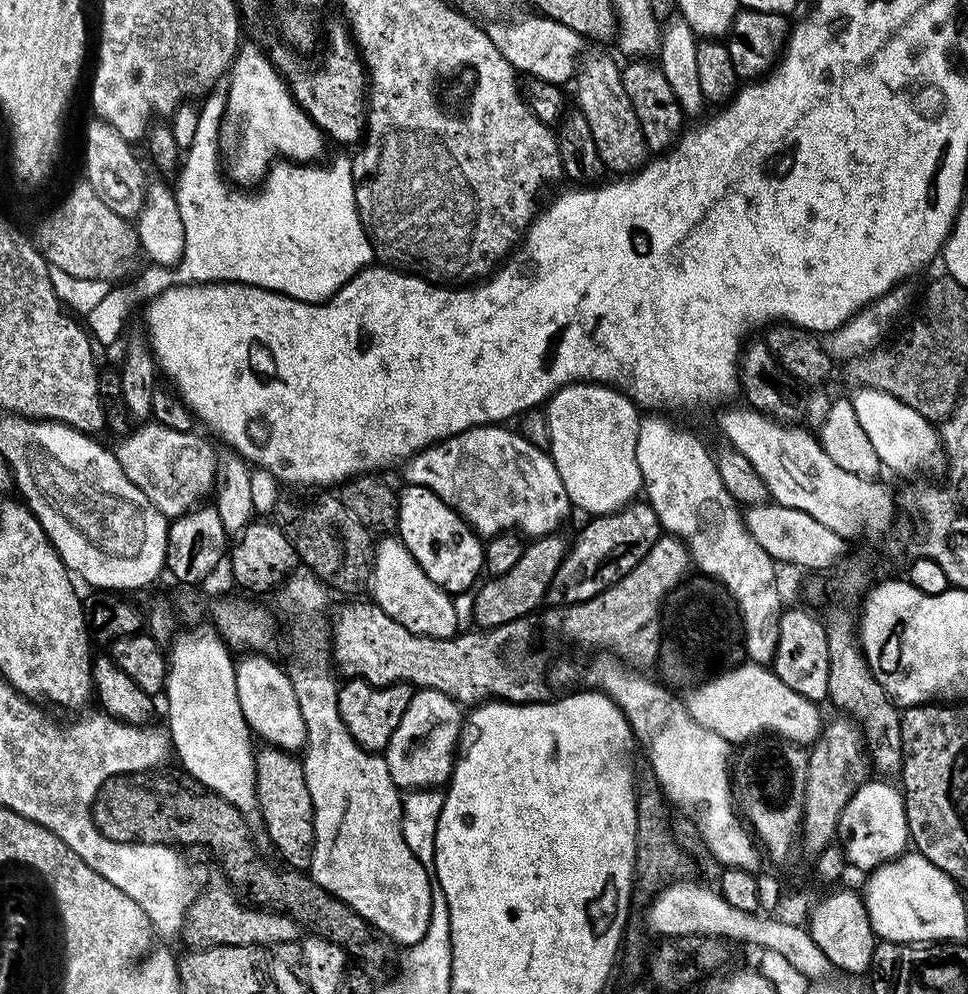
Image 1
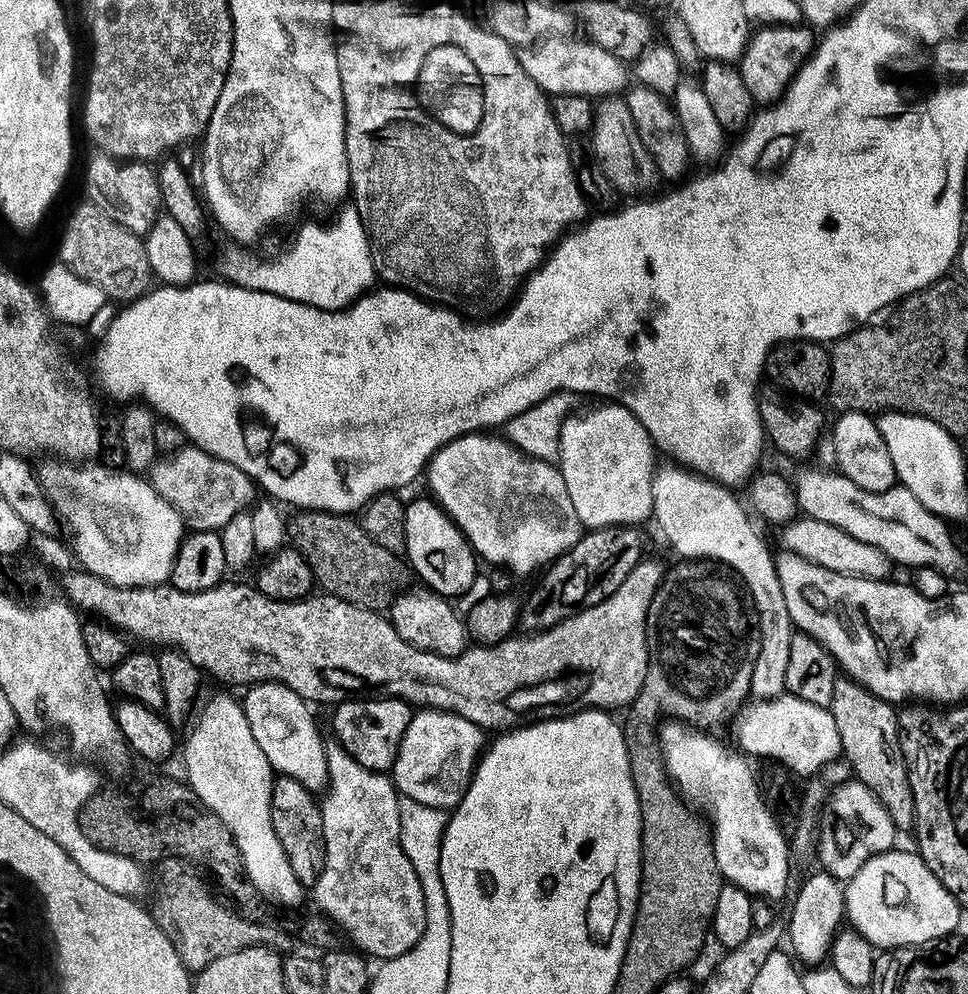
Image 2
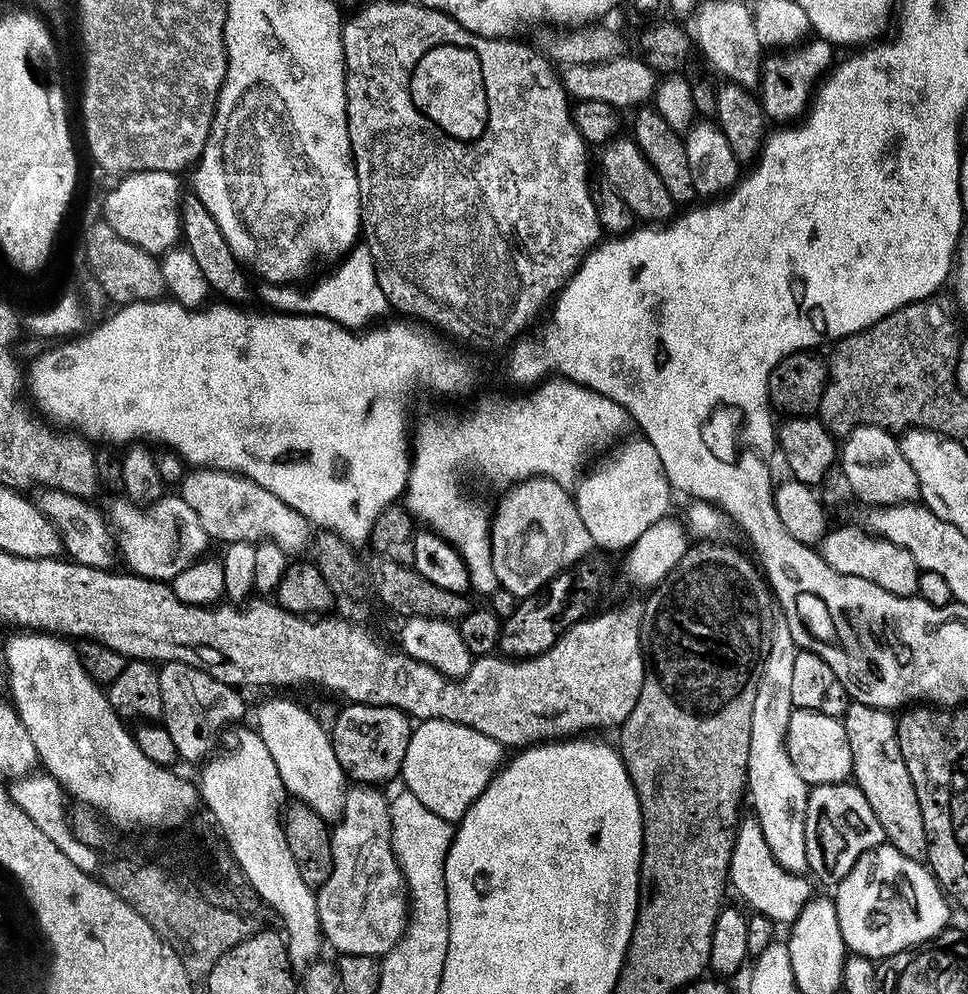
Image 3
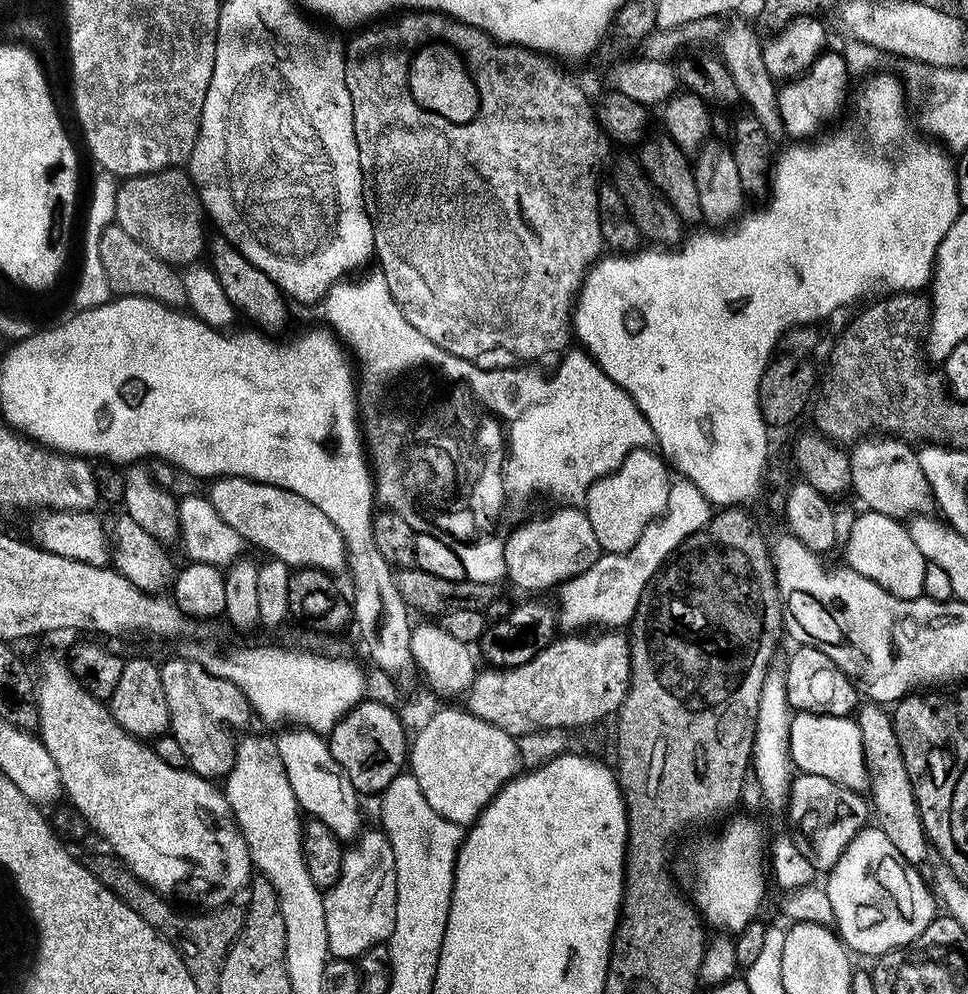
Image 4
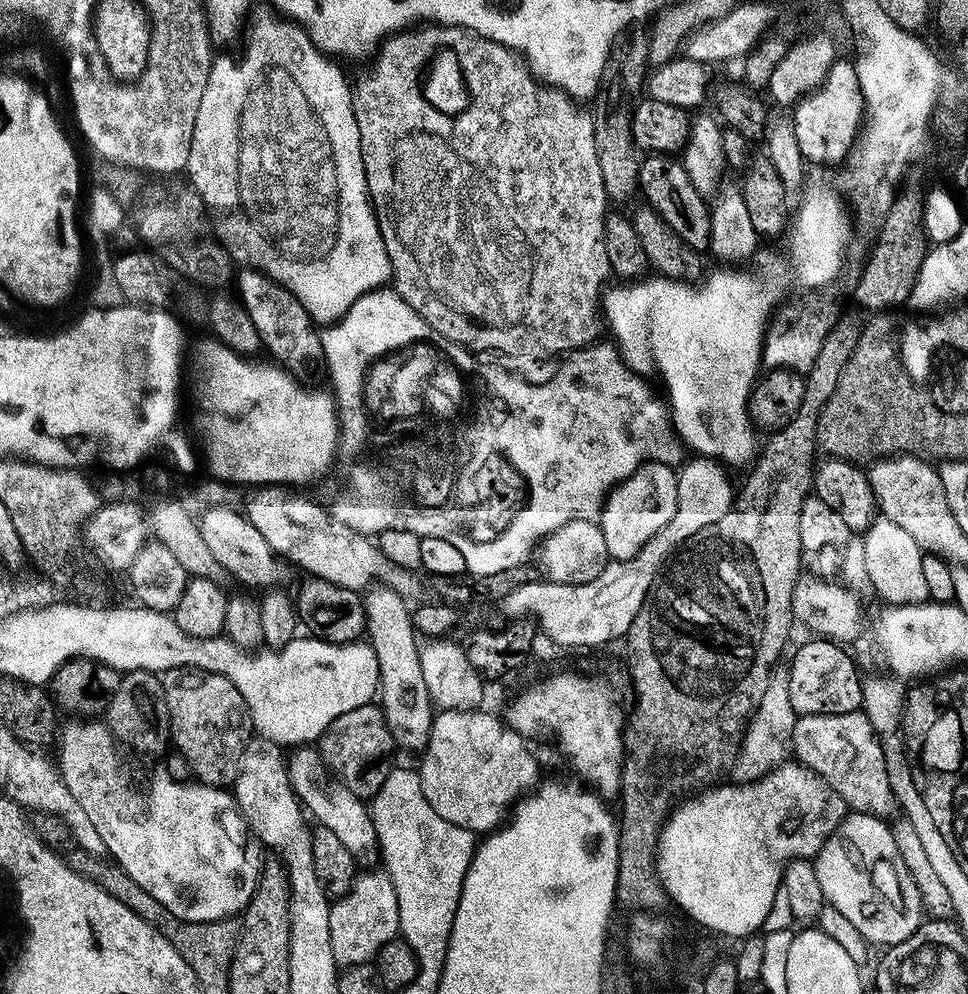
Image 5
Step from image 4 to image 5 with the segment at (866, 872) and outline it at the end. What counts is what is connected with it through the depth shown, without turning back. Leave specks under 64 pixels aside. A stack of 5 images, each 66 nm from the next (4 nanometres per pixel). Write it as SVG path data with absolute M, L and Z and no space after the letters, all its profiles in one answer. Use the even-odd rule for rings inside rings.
M851 811L814 860L825 901L839 910L842 918L872 946L900 944L912 937L922 923L918 886L914 886L906 862L898 854L891 827L884 823L869 812Z

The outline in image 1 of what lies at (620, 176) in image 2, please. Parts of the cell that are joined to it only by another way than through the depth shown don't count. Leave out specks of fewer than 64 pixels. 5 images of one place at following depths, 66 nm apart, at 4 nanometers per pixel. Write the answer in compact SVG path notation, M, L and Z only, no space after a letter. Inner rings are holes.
M600 56L597 60L588 60L579 65L575 73L576 100L578 110L590 122L590 134L594 134L594 146L598 146L598 154L602 158L605 169L612 174L631 174L644 167L650 156L650 149L644 140L642 126L638 122L638 114L634 114L634 106L630 98L626 98L626 86L621 65L615 64L608 56Z

